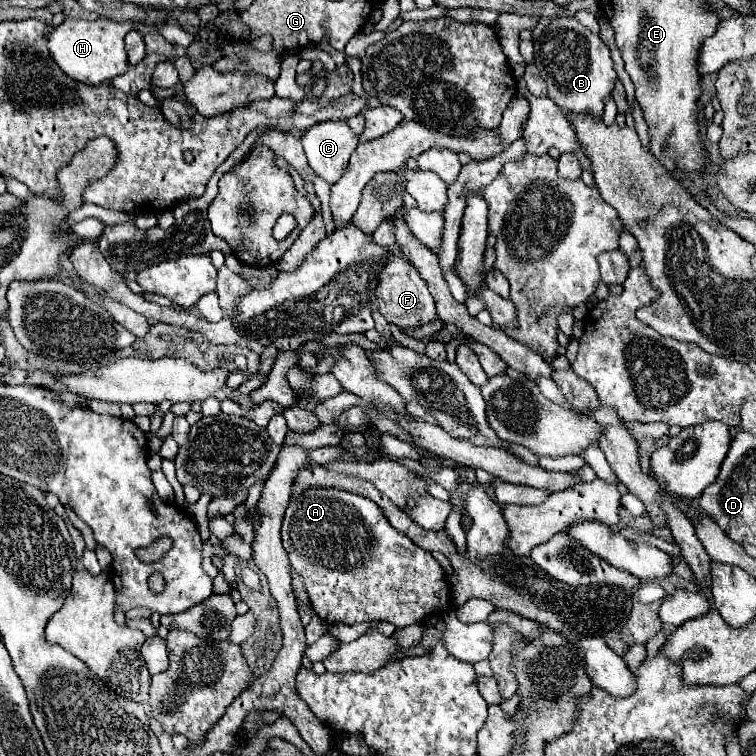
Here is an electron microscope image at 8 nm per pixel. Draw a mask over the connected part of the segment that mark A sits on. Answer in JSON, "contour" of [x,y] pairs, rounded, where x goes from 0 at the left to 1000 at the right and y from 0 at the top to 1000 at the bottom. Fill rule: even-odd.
{"contour":[[[409,646],[385,661],[372,709],[385,751],[401,765],[414,807],[433,825],[509,820],[520,828],[541,828],[599,804],[597,772],[581,743],[522,701],[488,659]]]}

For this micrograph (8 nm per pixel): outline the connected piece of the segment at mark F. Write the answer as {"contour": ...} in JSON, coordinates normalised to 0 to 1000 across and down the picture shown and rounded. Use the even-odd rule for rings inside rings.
{"contour":[[[522,331],[517,336],[515,347],[509,349],[509,354],[501,362],[499,402],[501,402],[501,413],[512,421],[512,426],[525,429],[530,437],[549,437],[560,429],[578,423],[575,399],[573,399],[573,392],[567,389],[565,376],[560,373],[554,360],[541,349],[541,344],[528,331]]]}

